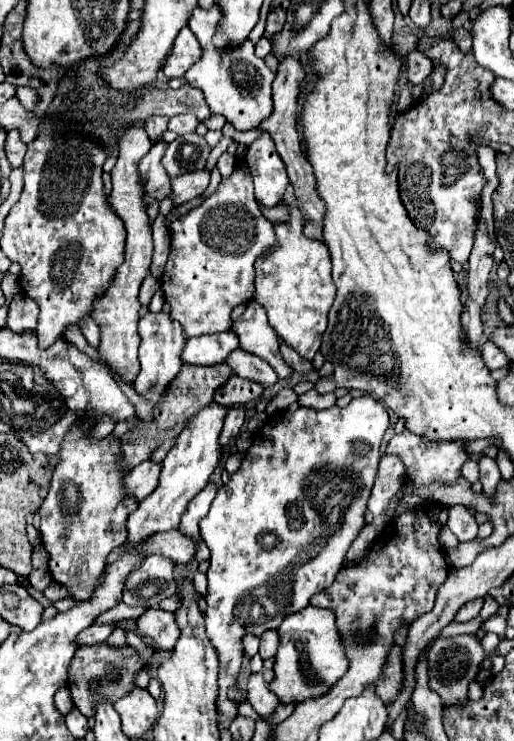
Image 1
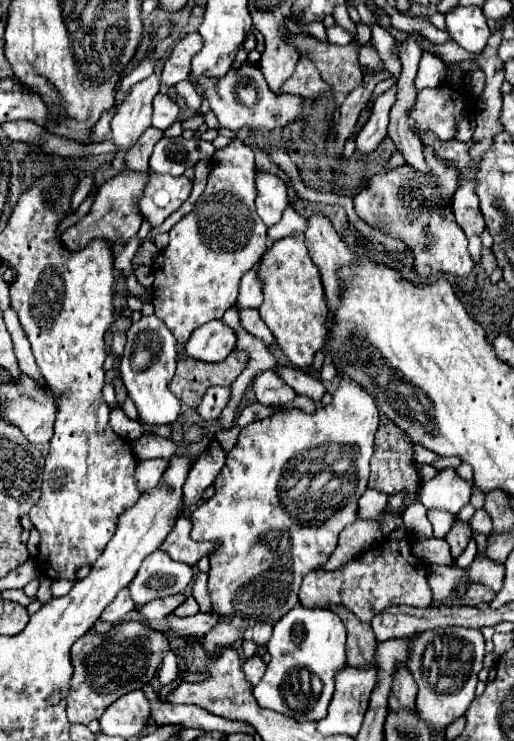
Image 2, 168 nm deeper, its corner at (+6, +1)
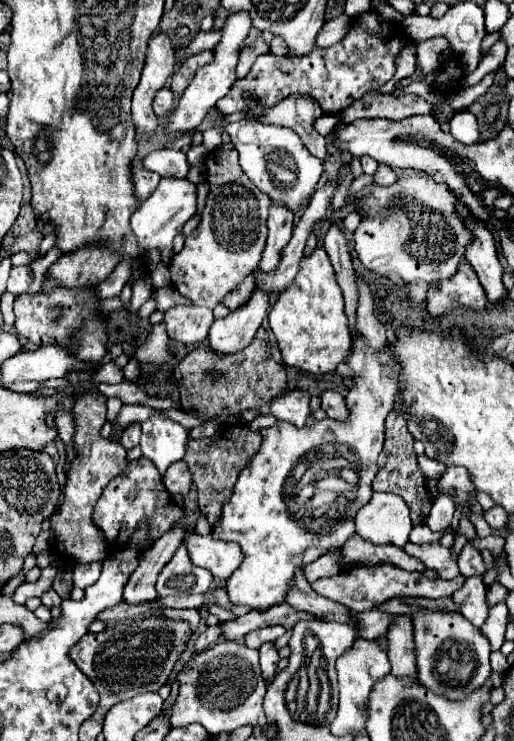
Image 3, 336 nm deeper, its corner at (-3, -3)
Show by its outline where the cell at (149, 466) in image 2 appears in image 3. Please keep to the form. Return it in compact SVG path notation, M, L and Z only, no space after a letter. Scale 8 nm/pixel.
M176 461L174 465L170 465L162 477L162 483L170 495L176 495L176 493L186 495L192 485L192 475L188 473L188 467L184 465L184 461Z

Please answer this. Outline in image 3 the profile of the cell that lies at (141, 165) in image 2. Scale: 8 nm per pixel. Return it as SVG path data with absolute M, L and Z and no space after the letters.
M132 167L132 185L134 185L134 193L136 193L138 199L148 197L148 193L152 193L152 189L156 189L158 181L160 181L158 173Z

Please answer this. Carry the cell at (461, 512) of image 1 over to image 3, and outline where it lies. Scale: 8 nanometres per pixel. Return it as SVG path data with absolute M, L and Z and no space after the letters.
M466 543L464 549L460 551L460 555L458 555L458 567L460 567L460 573L464 577L484 575L486 573L486 567L482 563L482 555L480 555L480 551L472 543Z

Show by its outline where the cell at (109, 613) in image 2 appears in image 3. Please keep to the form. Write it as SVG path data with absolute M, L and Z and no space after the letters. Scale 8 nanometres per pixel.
M186 515L170 531L166 531L160 539L156 539L156 543L140 559L138 569L132 573L128 585L124 587L124 601L128 605L138 605L158 597L154 589L156 577L160 569L176 553L176 549L182 545L184 535L186 535Z

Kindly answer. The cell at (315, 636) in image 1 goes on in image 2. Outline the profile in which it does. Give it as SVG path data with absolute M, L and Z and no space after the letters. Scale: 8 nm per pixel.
M297 605L275 623L267 649L271 661L263 679L253 689L259 707L273 709L299 723L321 721L333 697L333 675L347 665L343 621L329 609L307 609Z

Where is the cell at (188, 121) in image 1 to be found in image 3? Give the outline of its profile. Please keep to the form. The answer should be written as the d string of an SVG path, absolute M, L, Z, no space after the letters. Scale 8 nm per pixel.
M160 89L160 93L154 97L154 113L158 117L168 117L174 111L174 93L170 89Z

